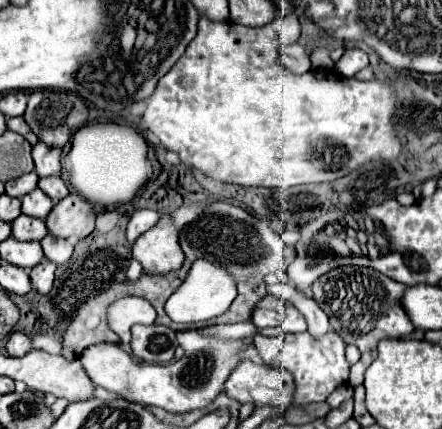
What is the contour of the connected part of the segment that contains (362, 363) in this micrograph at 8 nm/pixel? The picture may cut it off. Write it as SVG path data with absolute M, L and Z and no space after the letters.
M341 266L327 274L323 274L313 284L313 298L319 308L329 316L333 330L345 340L345 344L355 344L361 350L361 358L357 364L351 366L349 384L355 388L363 384L365 370L377 356L377 342L383 338L403 338L411 334L415 328L407 318L401 296L405 292L405 284L393 282L385 274L379 274L369 268L355 268L355 266Z

